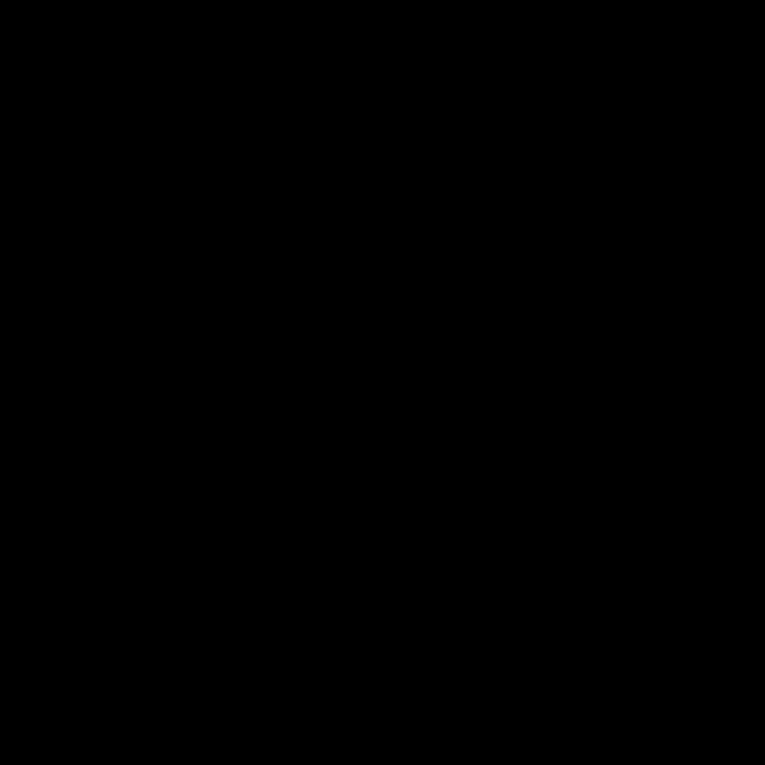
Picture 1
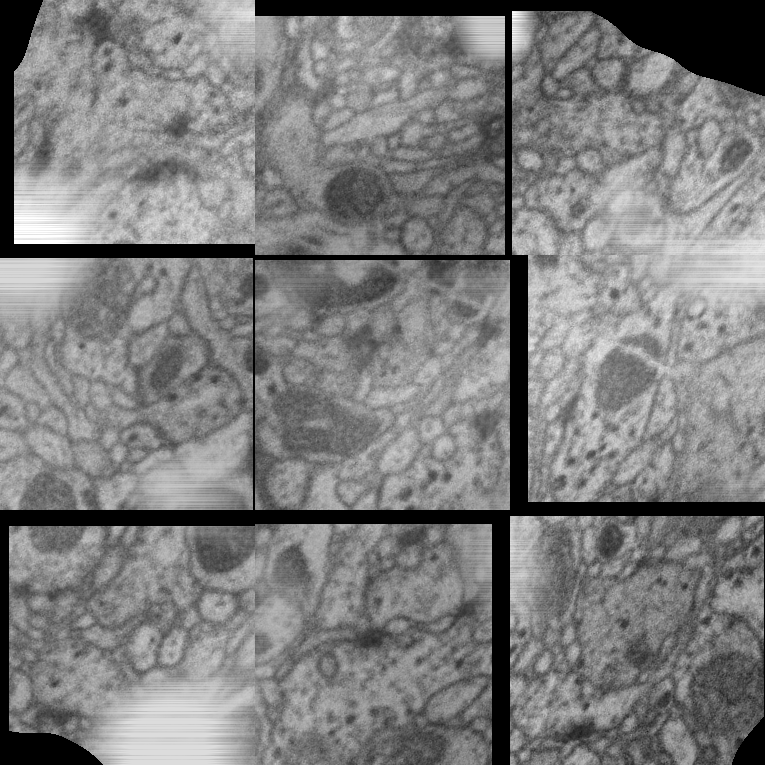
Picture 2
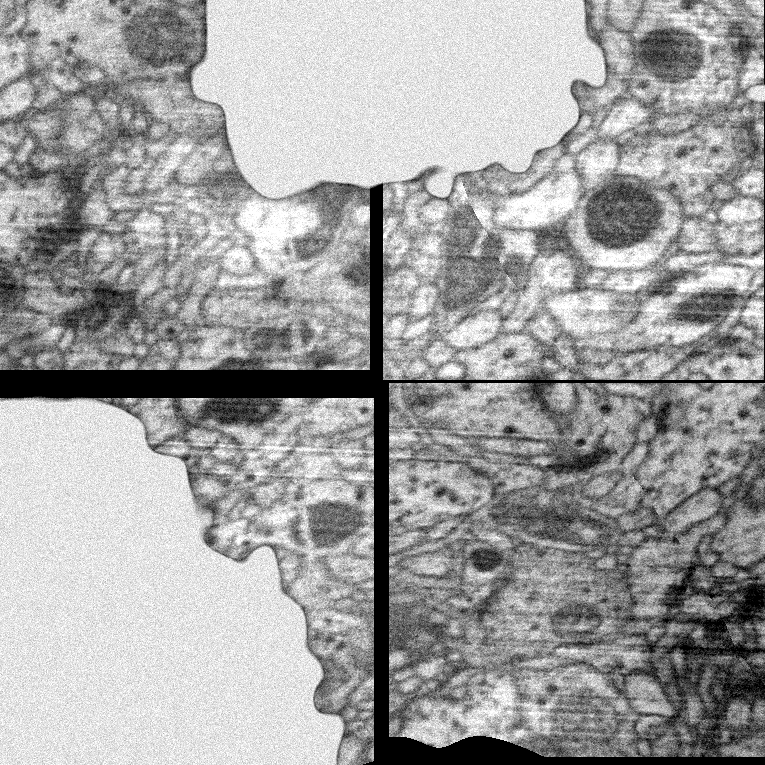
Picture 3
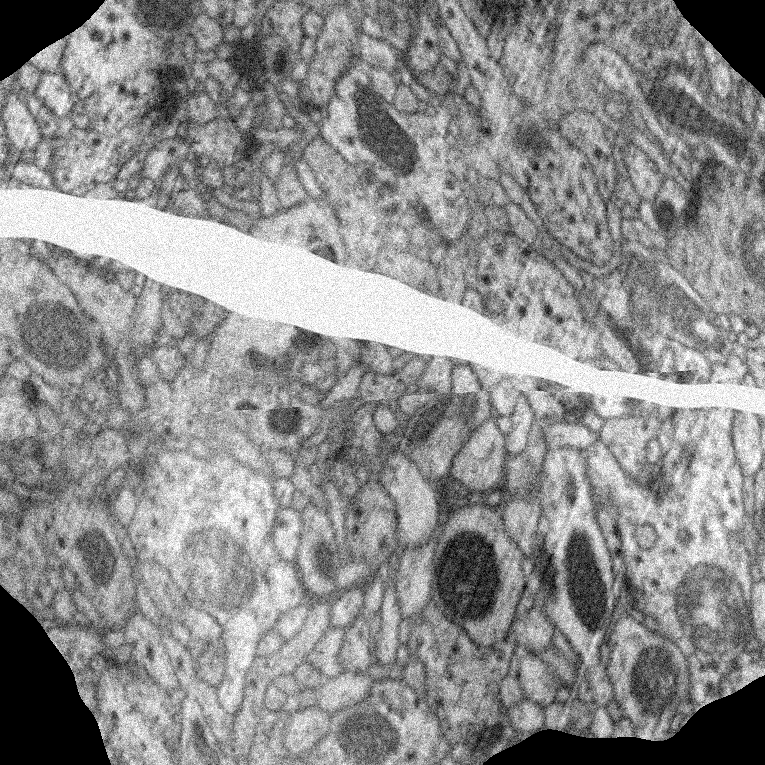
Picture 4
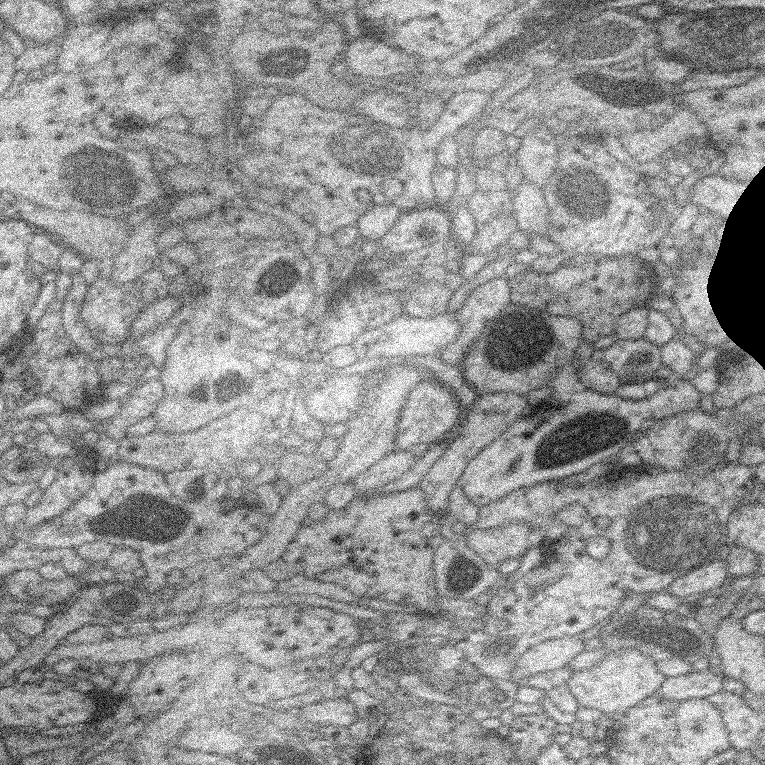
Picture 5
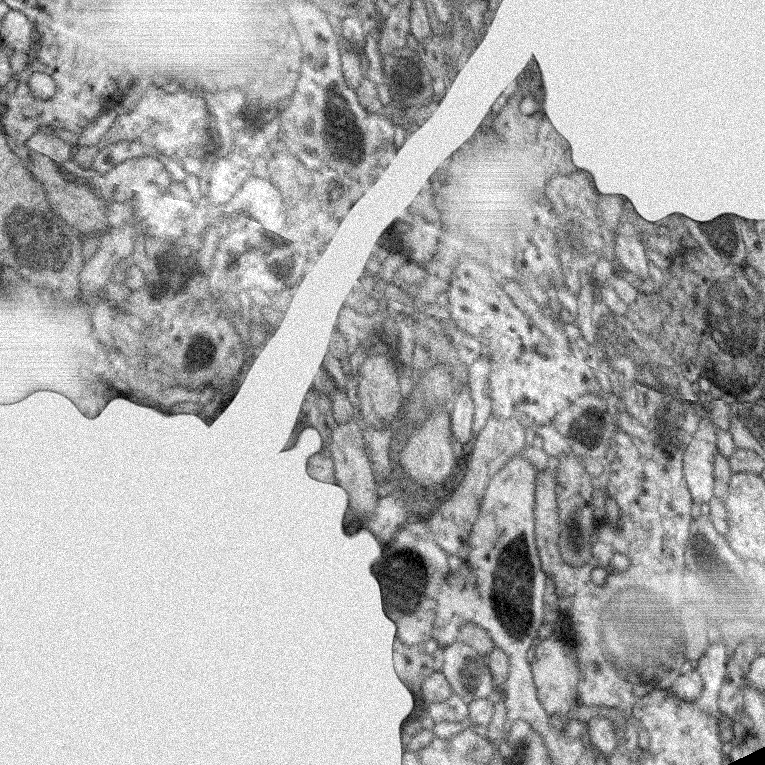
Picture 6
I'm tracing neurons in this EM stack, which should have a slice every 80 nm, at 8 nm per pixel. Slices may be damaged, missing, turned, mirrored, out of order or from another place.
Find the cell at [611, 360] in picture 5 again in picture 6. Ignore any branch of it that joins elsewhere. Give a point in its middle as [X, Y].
[467, 671]

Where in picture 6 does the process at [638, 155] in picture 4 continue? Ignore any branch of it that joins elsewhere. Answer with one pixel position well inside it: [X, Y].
[630, 253]

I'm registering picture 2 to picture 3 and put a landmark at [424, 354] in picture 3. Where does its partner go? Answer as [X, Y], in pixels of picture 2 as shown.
[436, 414]

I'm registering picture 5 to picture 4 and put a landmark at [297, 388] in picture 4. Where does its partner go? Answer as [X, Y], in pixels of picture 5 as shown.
[280, 340]

